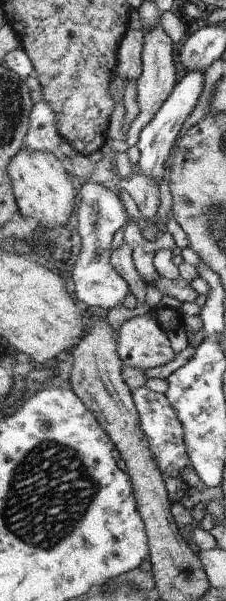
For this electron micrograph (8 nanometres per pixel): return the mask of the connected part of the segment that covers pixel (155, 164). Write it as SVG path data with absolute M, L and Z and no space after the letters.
M187 70L184 75L183 71L183 77L175 82L169 97L166 97L153 119L150 119L150 122L145 124L145 127L142 127L139 134L139 139L136 143L140 151L137 169L140 169L141 174L153 178L158 186L164 174L164 162L169 157L169 151L171 151L171 147L173 147L173 143L177 139L181 125L191 115L195 105L197 105L197 101L199 101L199 97L202 96L205 83L204 73L205 71L203 70Z

